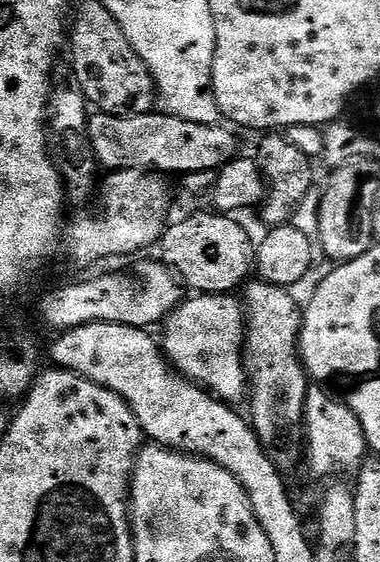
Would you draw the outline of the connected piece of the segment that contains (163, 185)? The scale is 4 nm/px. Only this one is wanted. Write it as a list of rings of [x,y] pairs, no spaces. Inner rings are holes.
[[[116,169],[106,176],[97,189],[99,214],[87,213],[72,221],[70,218],[61,229],[62,252],[67,252],[68,259],[83,269],[97,264],[102,257],[127,257],[150,245],[158,246],[169,221],[171,189],[166,176],[146,169]]]

